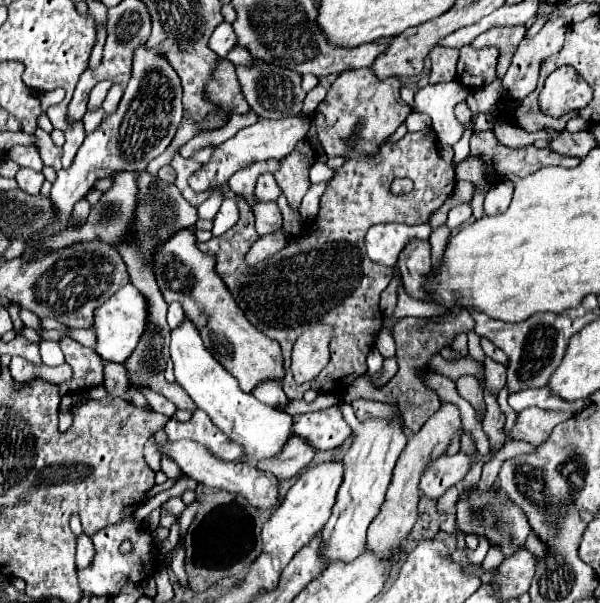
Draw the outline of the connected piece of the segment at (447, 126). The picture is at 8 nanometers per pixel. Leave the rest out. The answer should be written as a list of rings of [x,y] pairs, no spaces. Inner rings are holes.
[[[458,80],[426,86],[414,96],[414,112],[428,114],[432,118],[432,128],[438,136],[438,142],[454,146],[462,134],[464,126],[454,116],[454,106],[468,98],[470,90]]]

